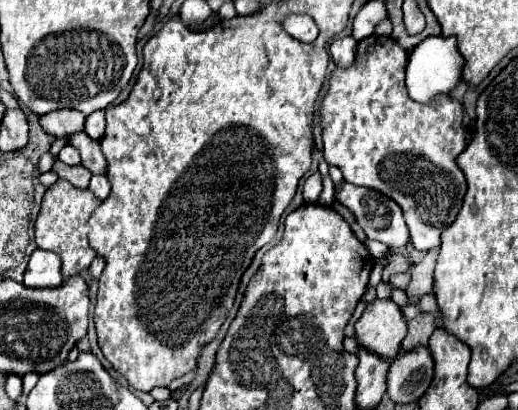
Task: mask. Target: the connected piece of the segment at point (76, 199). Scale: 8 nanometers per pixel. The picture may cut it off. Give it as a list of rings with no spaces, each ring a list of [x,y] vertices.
[[[58,179],[52,187],[48,187],[48,191],[46,191],[46,195],[42,199],[40,213],[38,213],[36,223],[34,223],[36,245],[40,249],[56,253],[62,259],[62,277],[64,279],[74,277],[80,271],[88,269],[90,263],[96,257],[96,253],[88,245],[86,221],[100,203],[102,201],[96,199],[88,189],[76,189],[74,185],[70,185],[64,179]]]

